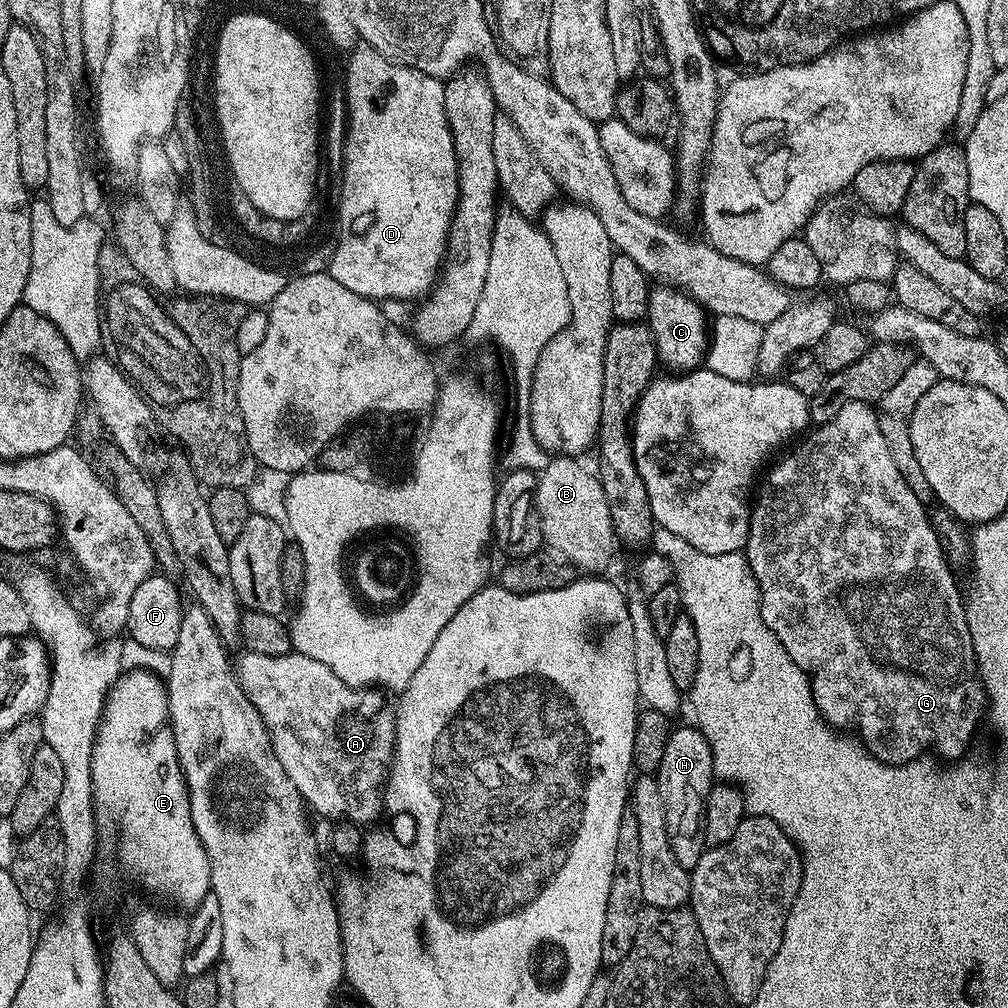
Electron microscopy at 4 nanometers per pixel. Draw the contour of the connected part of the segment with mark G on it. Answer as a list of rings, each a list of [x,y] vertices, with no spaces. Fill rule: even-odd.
[[[857,400],[846,402],[830,423],[819,425],[815,431],[805,444],[798,445],[781,464],[773,466],[764,489],[761,492],[759,489],[752,505],[746,555],[760,587],[762,618],[778,642],[782,642],[786,654],[790,654],[790,658],[801,668],[812,671],[812,697],[820,715],[833,729],[841,730],[847,724],[856,724],[864,747],[885,764],[906,764],[924,754],[927,748],[936,748],[938,755],[945,756],[945,761],[959,761],[967,753],[964,751],[976,732],[980,715],[985,715],[986,697],[984,682],[976,671],[976,655],[968,629],[966,604],[962,596],[960,600],[960,588],[948,569],[950,561],[940,542],[940,535],[932,525],[929,509],[924,509],[925,501],[920,500],[914,490],[910,490],[906,478],[902,478],[902,473],[898,471],[898,465],[886,446],[886,438],[882,438],[880,416],[872,404]]]

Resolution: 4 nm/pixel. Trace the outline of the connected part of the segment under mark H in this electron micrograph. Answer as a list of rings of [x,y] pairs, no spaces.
[[[673,727],[670,738],[666,744],[666,751],[662,754],[658,779],[662,798],[666,806],[666,822],[668,823],[668,836],[670,846],[674,850],[674,856],[683,868],[691,870],[698,866],[698,858],[706,851],[704,842],[704,812],[707,806],[708,796],[714,785],[714,773],[712,771],[712,746],[699,727],[692,728]]]

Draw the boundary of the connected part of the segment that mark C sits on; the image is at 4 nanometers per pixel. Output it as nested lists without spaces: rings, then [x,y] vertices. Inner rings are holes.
[[[675,286],[653,287],[648,303],[646,323],[656,342],[656,354],[661,365],[673,373],[691,372],[701,367],[708,355],[710,320],[695,297]]]

